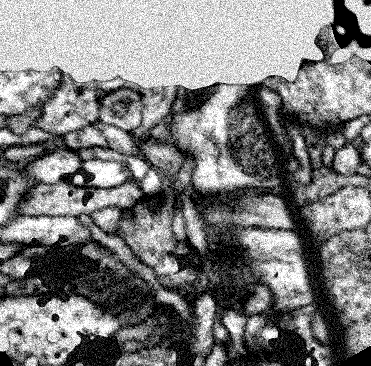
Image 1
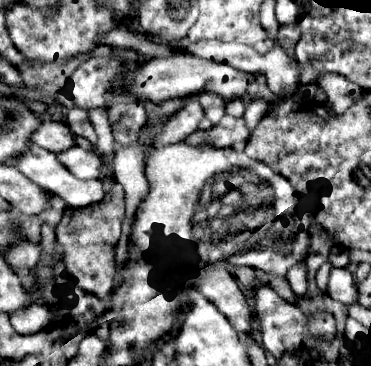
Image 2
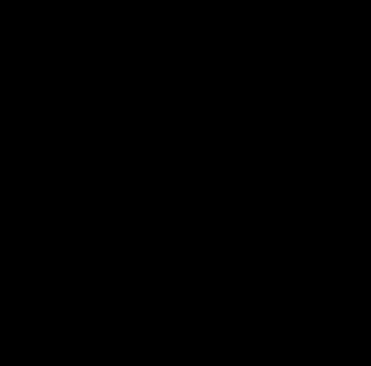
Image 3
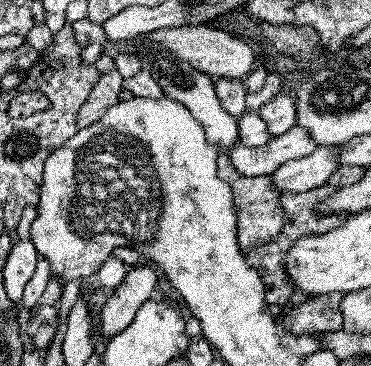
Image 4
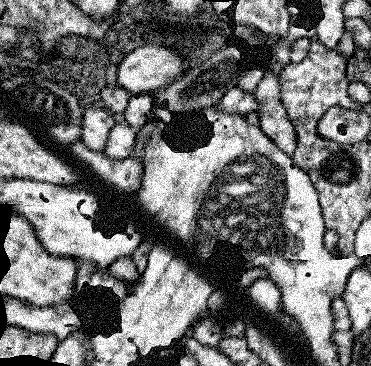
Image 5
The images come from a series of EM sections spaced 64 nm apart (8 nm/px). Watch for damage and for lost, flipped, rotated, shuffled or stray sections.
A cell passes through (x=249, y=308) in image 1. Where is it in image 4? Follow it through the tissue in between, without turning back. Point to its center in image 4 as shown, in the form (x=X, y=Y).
(x=198, y=354)

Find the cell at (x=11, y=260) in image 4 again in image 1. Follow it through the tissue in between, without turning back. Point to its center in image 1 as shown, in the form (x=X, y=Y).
(x=347, y=161)

